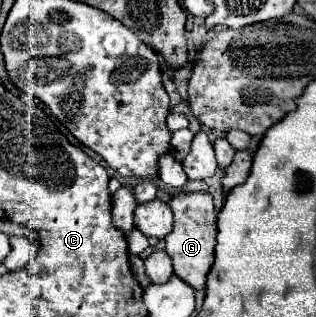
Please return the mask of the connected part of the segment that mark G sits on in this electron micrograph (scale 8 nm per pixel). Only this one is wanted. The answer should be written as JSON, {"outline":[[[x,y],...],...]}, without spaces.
{"outline":[[[207,191],[187,193],[187,195],[173,197],[169,205],[175,215],[175,225],[173,225],[173,231],[165,237],[165,251],[173,259],[175,275],[197,291],[205,289],[207,273],[211,271],[211,265],[213,265],[213,249],[215,249],[215,233],[217,233],[213,197]]]}

